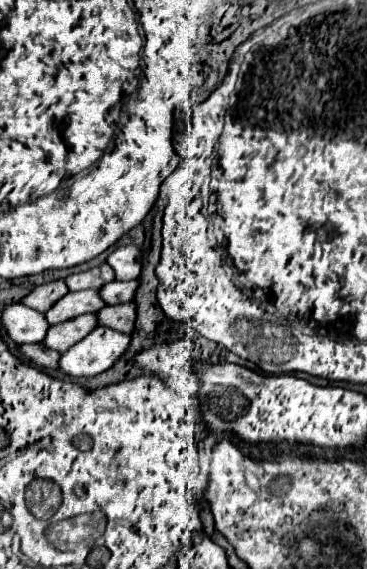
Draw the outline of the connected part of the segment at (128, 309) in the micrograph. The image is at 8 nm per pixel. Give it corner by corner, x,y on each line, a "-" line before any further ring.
114,304
114,306
104,306
98,312
98,324
114,328
124,334
132,334
136,322
136,304

